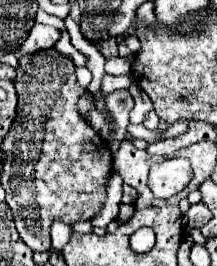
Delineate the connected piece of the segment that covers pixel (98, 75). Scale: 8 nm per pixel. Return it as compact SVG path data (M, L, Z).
M67 16L65 18L64 24L66 31L70 36L72 45L88 58L86 67L90 69L93 78L87 89L95 96L95 98L97 98L96 106L98 110L104 113L108 113L104 99L98 91L100 90L103 77L106 74L106 59L98 51L95 45L84 38L84 36L80 32L78 24L70 16Z

